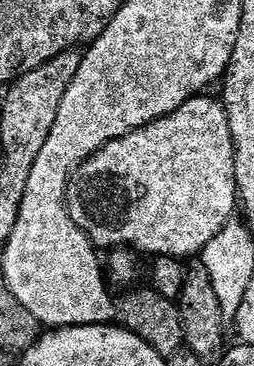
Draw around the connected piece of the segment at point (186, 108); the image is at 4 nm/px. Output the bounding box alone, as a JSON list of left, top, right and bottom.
[68,95,238,259]

